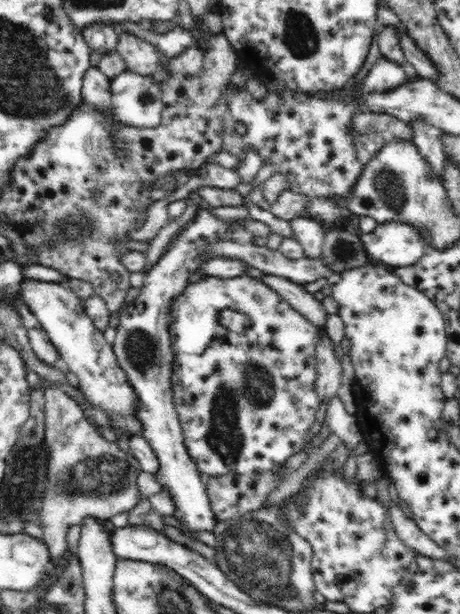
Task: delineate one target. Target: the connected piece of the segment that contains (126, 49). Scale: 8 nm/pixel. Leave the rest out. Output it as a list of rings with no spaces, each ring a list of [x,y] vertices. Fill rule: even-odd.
[[[121,31],[115,50],[126,61],[127,69],[133,73],[150,76],[159,66],[160,61],[154,45],[135,34]]]

